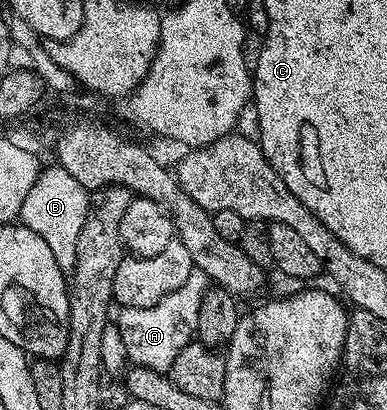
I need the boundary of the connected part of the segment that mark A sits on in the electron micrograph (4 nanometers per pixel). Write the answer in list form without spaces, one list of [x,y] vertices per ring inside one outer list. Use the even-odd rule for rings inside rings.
[[[195,270],[188,282],[180,286],[180,290],[168,294],[168,298],[164,298],[156,306],[122,308],[119,311],[116,326],[120,330],[120,338],[124,338],[131,365],[166,372],[172,366],[172,362],[176,362],[176,354],[180,354],[180,350],[184,350],[184,346],[188,346],[195,339],[200,302],[207,287],[208,281],[204,273]]]

